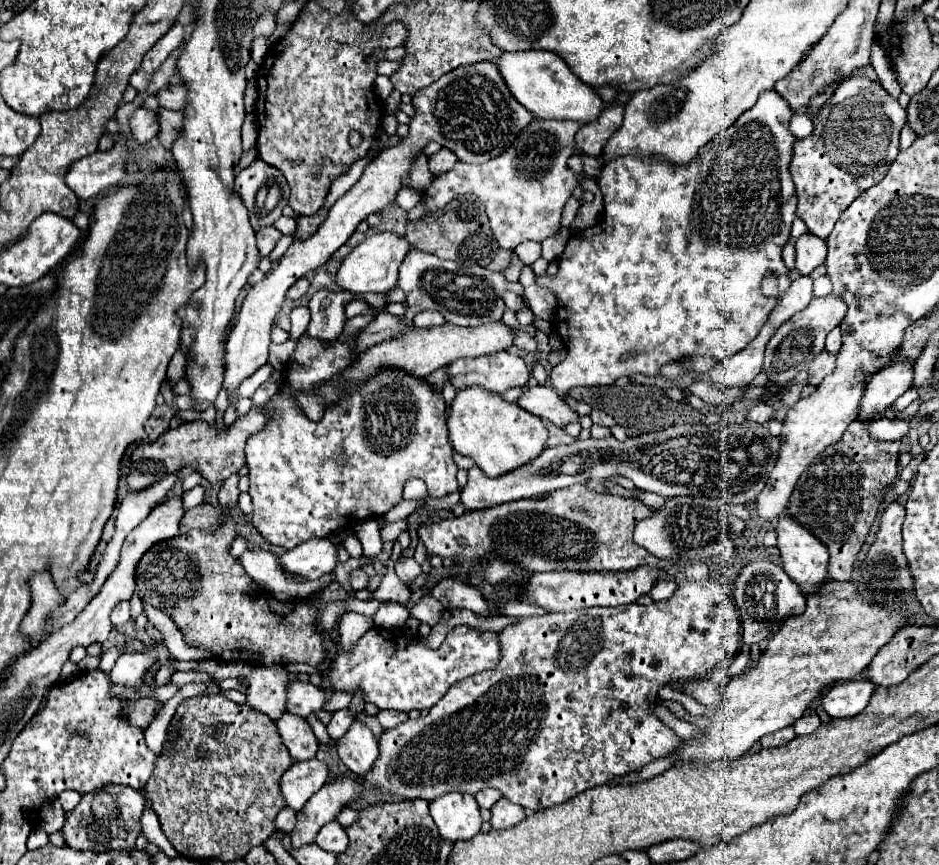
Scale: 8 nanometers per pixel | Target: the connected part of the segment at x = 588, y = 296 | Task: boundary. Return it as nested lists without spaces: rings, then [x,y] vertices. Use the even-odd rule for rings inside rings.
[[[765,90],[759,94],[759,100],[747,114],[739,116],[739,122],[735,126],[729,126],[723,130],[723,134],[717,134],[703,150],[699,150],[695,162],[689,162],[687,166],[667,166],[665,162],[639,162],[639,158],[615,158],[603,166],[603,174],[599,178],[599,188],[603,192],[603,222],[595,224],[593,228],[575,232],[561,258],[559,258],[559,272],[557,276],[549,278],[547,274],[541,278],[535,278],[539,286],[549,288],[557,296],[557,316],[555,316],[555,326],[559,336],[565,342],[567,356],[561,364],[553,366],[549,378],[551,384],[557,392],[569,394],[571,388],[577,386],[599,386],[599,384],[613,384],[621,376],[629,374],[647,374],[655,376],[659,374],[659,368],[669,362],[679,362],[681,358],[687,356],[715,356],[719,360],[727,360],[741,352],[761,330],[765,324],[767,316],[771,314],[775,306],[773,296],[763,296],[761,292],[761,280],[765,274],[775,274],[779,292],[785,292],[791,284],[787,278],[787,266],[781,260],[781,250],[789,242],[789,230],[791,222],[795,218],[795,208],[797,208],[797,196],[795,196],[795,186],[789,174],[789,162],[793,154],[793,144],[795,136],[789,132],[789,120],[793,112],[789,104],[775,92],[775,90]],[[627,354],[627,362],[621,362],[621,356]]]

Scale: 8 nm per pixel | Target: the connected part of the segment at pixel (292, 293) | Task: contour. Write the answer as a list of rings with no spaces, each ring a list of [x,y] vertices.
[[[303,276],[303,278],[299,278],[299,280],[289,288],[287,298],[291,298],[291,300],[299,300],[299,298],[303,298],[303,296],[307,294],[307,288],[309,288],[309,280]]]

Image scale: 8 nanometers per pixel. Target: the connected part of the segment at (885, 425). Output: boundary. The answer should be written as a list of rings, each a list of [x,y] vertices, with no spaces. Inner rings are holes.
[[[881,418],[869,424],[871,436],[879,440],[903,440],[909,436],[909,424],[899,418]]]

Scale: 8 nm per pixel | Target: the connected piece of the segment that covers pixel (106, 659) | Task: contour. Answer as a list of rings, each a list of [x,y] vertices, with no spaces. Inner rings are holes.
[[[115,644],[115,646],[109,646],[107,650],[103,650],[103,654],[101,654],[101,670],[107,670],[107,672],[111,672],[111,668],[113,668],[113,664],[117,662],[117,658],[121,656],[125,652],[125,646],[119,646],[119,644]]]

